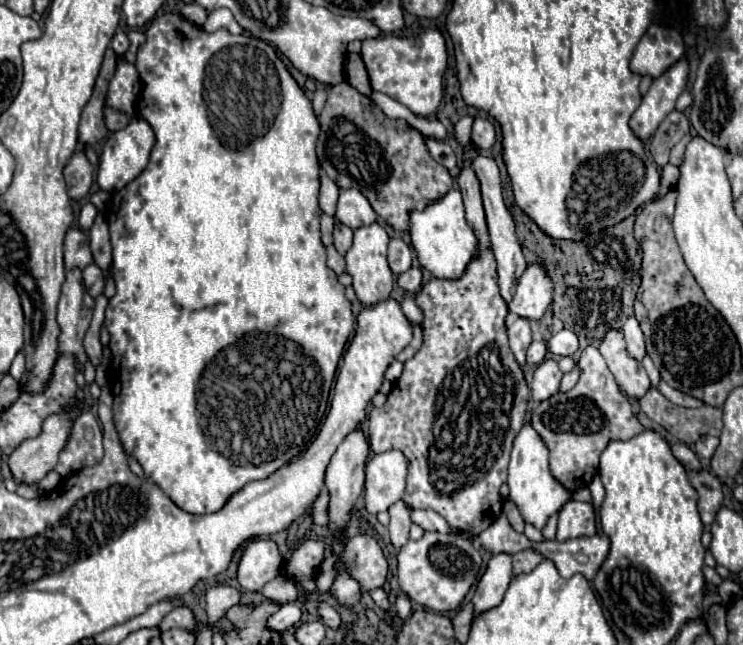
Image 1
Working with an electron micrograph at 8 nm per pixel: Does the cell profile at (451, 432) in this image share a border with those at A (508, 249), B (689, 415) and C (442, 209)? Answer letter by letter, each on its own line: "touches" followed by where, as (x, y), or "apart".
A: touches (487, 230)
B: apart
C: touches (476, 236)

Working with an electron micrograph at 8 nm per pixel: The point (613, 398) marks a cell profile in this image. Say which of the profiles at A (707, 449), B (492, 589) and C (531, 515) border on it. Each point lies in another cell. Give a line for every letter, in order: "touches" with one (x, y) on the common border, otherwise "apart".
A: apart
B: apart
C: touches (548, 457)

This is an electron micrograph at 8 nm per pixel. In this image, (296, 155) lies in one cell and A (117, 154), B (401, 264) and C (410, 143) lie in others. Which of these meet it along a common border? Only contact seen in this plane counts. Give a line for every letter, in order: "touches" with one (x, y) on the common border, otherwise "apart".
A: touches (149, 154)
B: apart
C: touches (316, 142)

